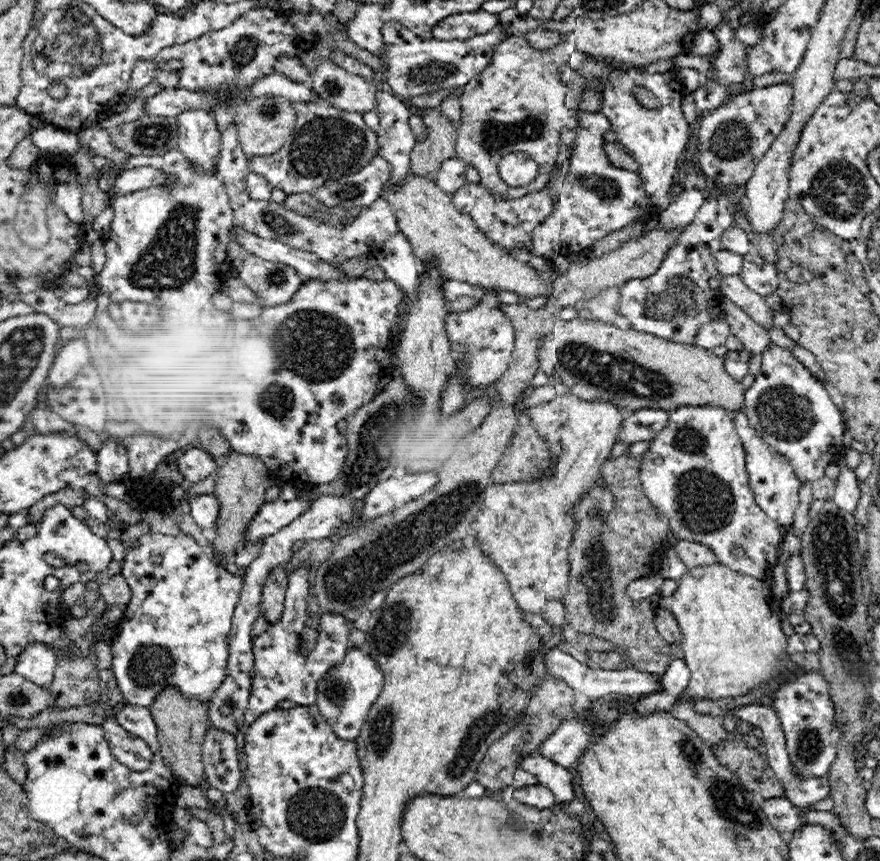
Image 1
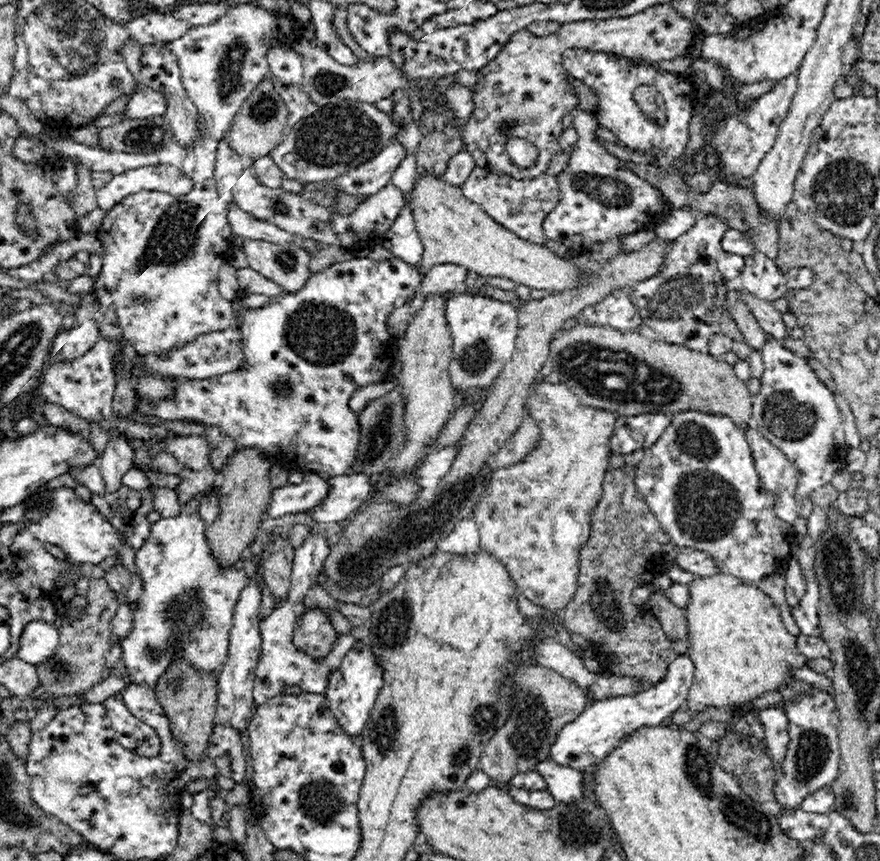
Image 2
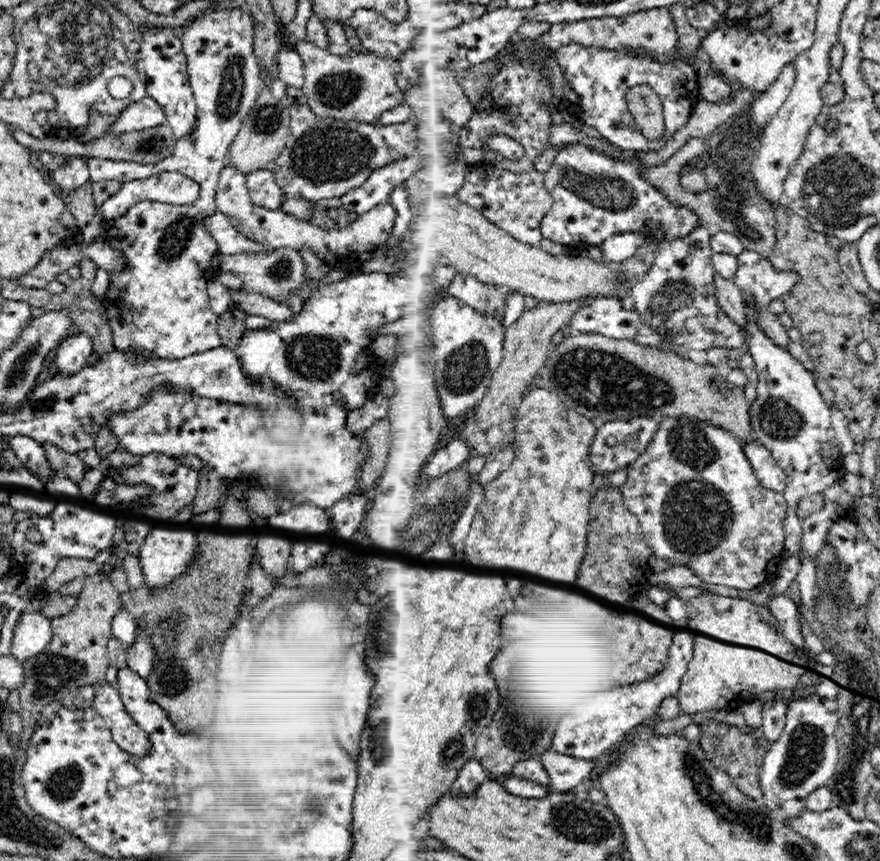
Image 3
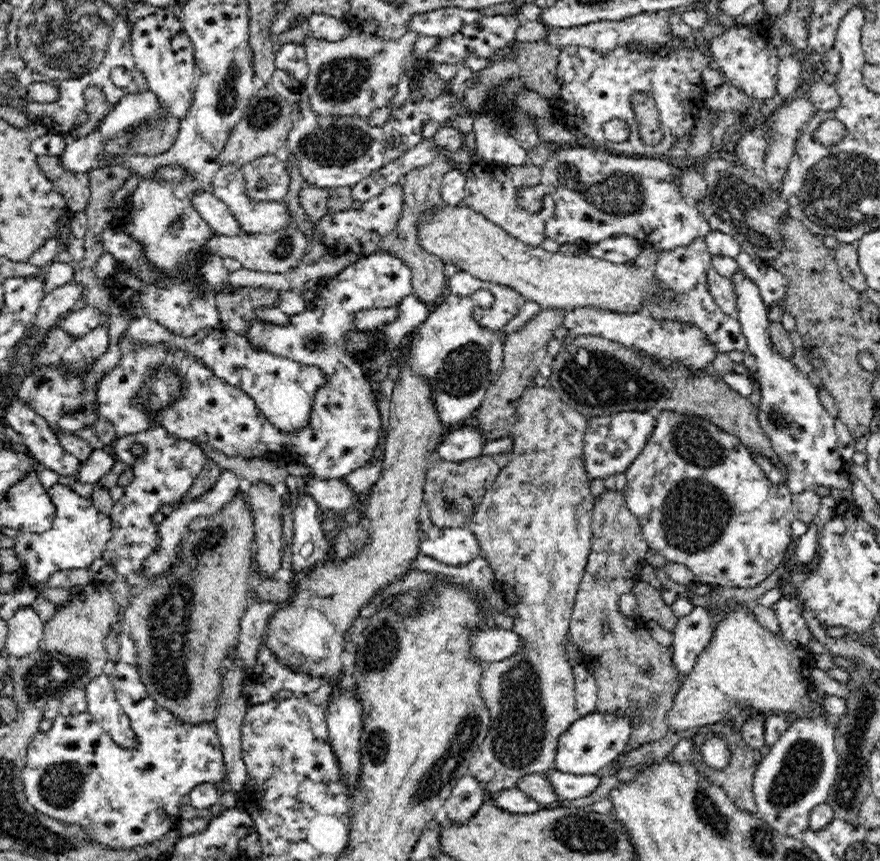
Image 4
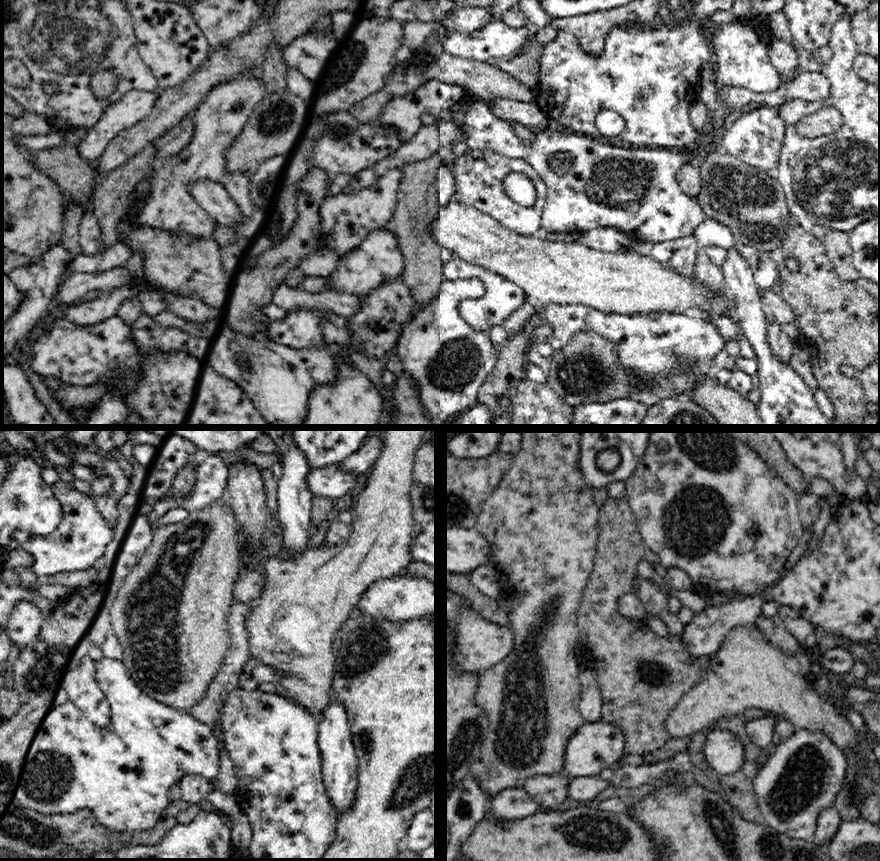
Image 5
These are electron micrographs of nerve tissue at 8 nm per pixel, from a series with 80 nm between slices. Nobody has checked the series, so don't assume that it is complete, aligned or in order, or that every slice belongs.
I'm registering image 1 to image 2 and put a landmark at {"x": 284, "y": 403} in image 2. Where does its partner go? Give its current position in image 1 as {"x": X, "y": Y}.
{"x": 277, "y": 416}

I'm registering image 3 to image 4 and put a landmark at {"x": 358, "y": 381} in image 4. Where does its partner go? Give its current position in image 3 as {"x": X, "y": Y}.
{"x": 355, "y": 398}

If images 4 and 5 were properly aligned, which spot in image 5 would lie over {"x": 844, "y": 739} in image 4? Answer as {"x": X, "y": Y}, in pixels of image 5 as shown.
{"x": 850, "y": 741}

